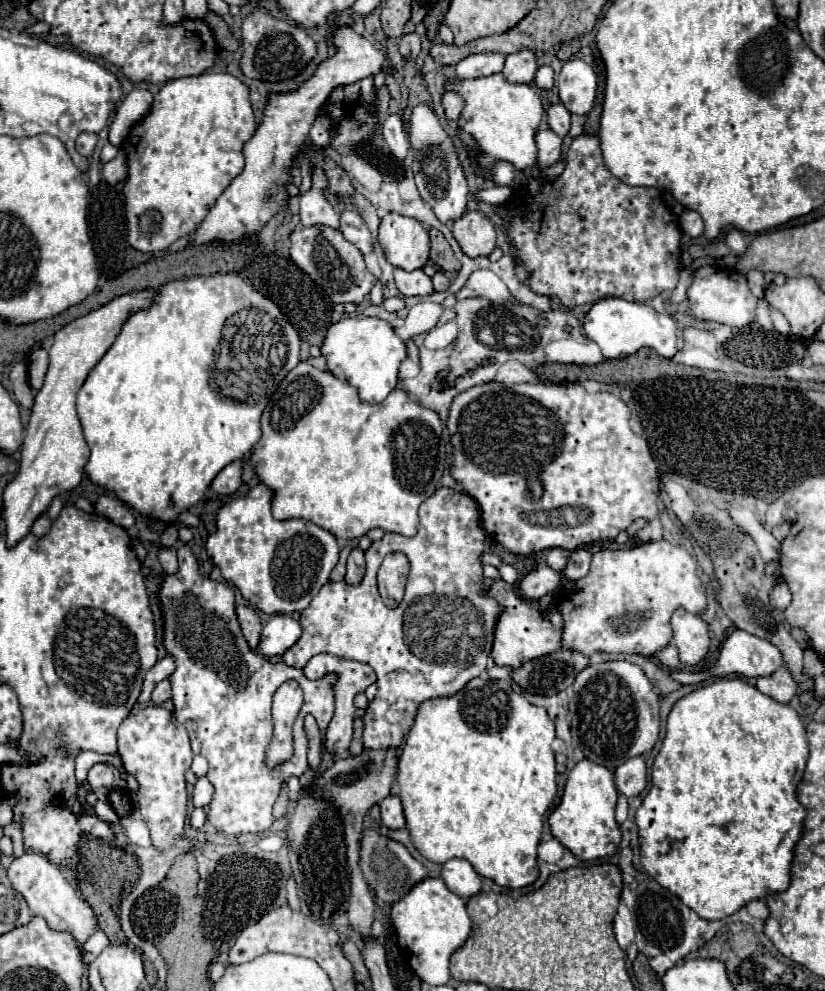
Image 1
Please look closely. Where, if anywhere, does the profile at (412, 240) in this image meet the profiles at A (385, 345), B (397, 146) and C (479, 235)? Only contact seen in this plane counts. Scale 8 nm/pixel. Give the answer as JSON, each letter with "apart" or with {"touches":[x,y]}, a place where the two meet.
{"A":"apart","B":"apart","C":"apart"}

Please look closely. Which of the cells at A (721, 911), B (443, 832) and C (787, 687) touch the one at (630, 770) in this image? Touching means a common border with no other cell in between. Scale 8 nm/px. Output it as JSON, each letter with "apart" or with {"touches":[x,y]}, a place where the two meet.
{"A":{"touches":[648,784]},"B":"apart","C":"apart"}

